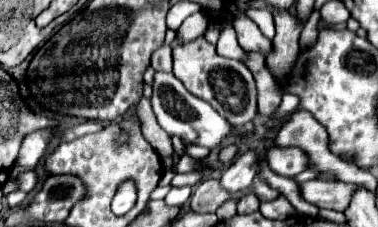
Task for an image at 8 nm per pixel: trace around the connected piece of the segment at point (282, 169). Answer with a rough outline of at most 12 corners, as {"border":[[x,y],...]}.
{"border":[[270,148],[266,160],[276,174],[294,178],[310,168],[300,148]]}

